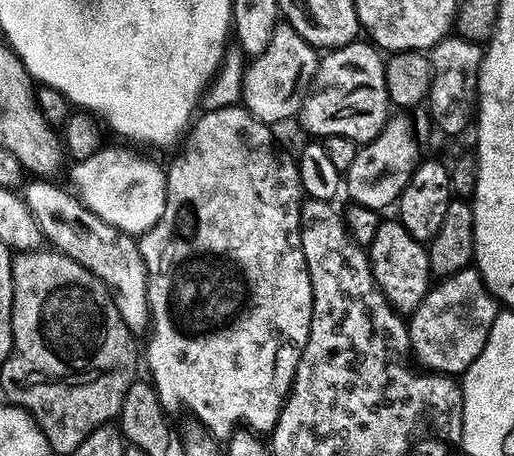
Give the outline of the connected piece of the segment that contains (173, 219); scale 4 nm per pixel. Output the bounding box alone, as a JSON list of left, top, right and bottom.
[138,106,314,438]

